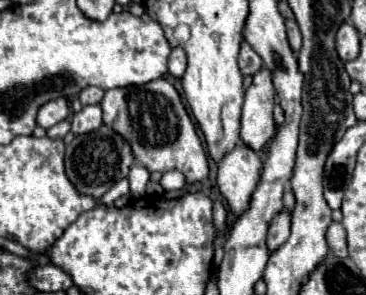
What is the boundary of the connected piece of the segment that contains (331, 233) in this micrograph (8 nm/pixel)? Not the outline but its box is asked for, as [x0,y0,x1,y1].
[326,221,348,257]

